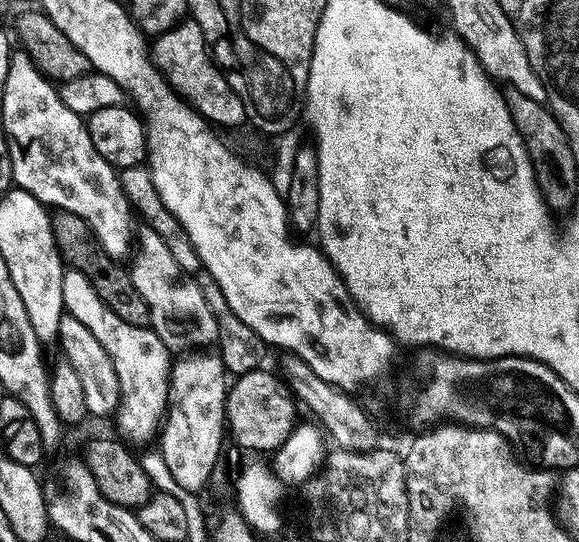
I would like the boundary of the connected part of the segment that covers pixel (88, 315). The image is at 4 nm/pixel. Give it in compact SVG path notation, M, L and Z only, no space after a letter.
M75 270L65 271L62 298L65 313L78 318L78 322L82 322L82 326L86 326L86 330L90 330L98 342L102 342L102 350L106 350L106 354L110 354L110 362L114 362L114 374L118 374L120 383L120 406L116 416L120 422L119 435L129 436L124 437L129 441L148 440L151 436L153 439L168 406L168 375L172 372L173 362L170 350L151 327L139 328L130 326L130 322L122 322L122 318L118 318L118 314L114 314L114 310L110 310L102 298L98 298L86 274Z

